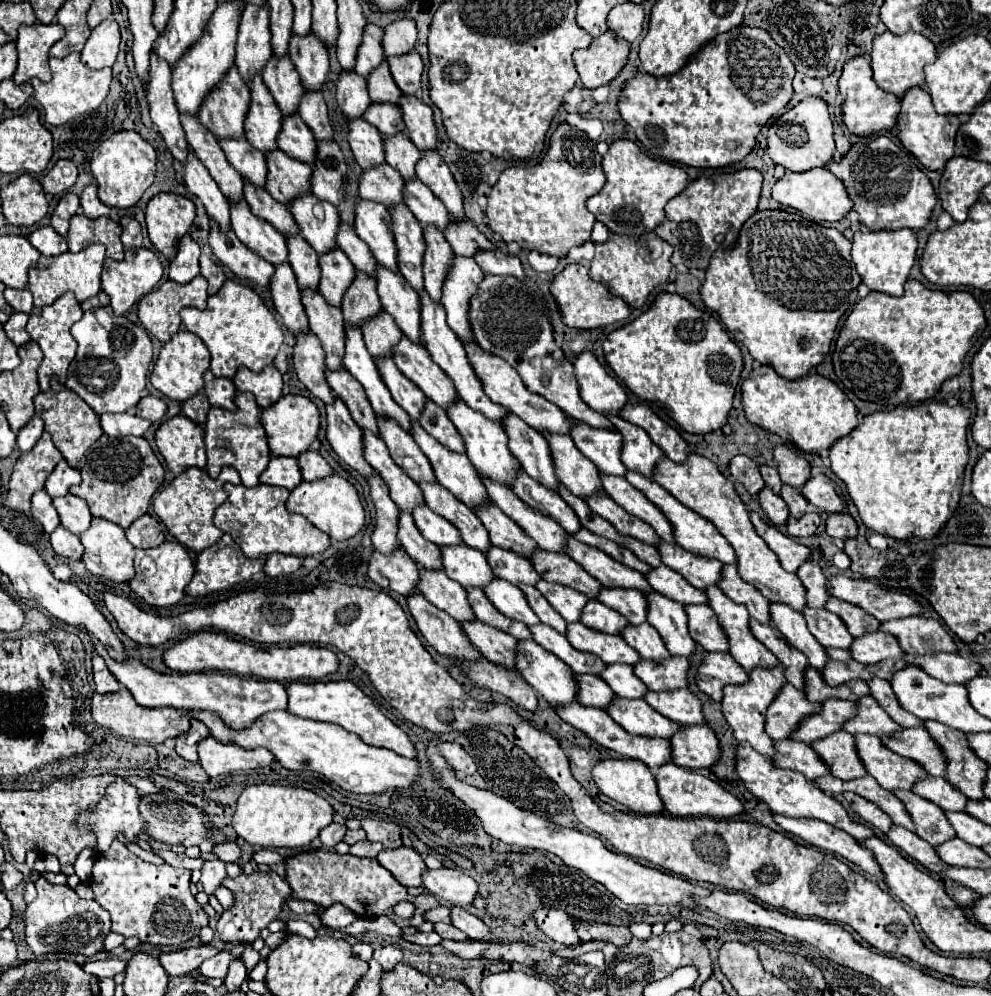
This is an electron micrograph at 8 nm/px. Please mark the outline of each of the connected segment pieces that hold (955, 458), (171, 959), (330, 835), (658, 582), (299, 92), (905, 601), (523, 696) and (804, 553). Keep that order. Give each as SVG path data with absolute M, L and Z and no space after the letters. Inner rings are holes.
M919 403L913 407L899 405L893 411L875 411L863 419L847 437L835 441L829 449L831 471L845 483L849 497L859 509L865 527L889 535L893 539L929 539L947 523L947 517L957 509L963 485L963 471L969 461L967 427L971 411L963 405L949 407L947 403Z
M211 945L191 947L191 949L177 949L177 951L165 951L159 955L159 961L163 969L173 975L185 975L191 969L197 969L205 959L217 955L217 949Z
M331 823L329 827L325 827L319 833L319 839L321 839L325 849L335 849L335 845L343 839L343 835L345 835L345 827L339 825L339 823Z
M661 565L661 567L653 569L645 577L657 593L663 593L665 597L671 597L673 601L677 601L685 607L707 603L707 597L705 597L703 591L691 589L691 585L687 585L687 581L683 581L683 577L679 577L679 573L675 573L673 569L667 569L667 565Z
M273 55L271 61L265 65L261 77L263 77L263 83L267 85L269 93L277 101L283 117L295 115L305 89L301 87L299 73L295 73L291 59Z
M845 575L829 577L829 591L833 597L863 607L877 621L885 623L891 619L903 619L923 615L923 605L913 597L879 587L869 579L851 579Z
M477 661L477 663L463 663L461 665L465 675L479 687L497 691L505 697L509 697L515 705L527 709L527 711L537 711L537 695L527 681L521 679L521 675L501 669L499 665L493 665L489 661Z
M751 511L751 521L753 521L753 527L755 531L765 539L765 543L777 553L781 565L785 567L785 571L789 573L797 573L799 565L803 565L805 561L811 559L811 549L793 541L789 535L781 533L777 527L769 525L767 521L759 519L757 513Z

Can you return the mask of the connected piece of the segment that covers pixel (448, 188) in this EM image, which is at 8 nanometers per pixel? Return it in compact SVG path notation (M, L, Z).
M437 151L425 153L419 165L415 167L415 173L433 191L433 195L443 201L443 205L455 219L467 219L465 209L463 209L463 195L459 193L459 185L455 185L451 171L447 169L447 165L443 163Z

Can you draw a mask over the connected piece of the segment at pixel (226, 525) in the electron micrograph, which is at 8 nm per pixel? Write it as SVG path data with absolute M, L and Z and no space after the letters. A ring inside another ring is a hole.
M225 483L225 491L227 499L215 511L215 527L221 529L223 533L229 533L247 557L255 559L259 555L271 553L309 557L323 553L329 547L329 537L325 533L319 533L319 529L307 525L305 517L299 517L297 513L289 513L285 509L285 501L289 497L287 489L269 487L263 483L257 487Z

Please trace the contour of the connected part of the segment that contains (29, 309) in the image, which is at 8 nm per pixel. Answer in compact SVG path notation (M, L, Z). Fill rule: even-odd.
M5 289L5 299L7 303L13 307L13 311L23 311L27 315L35 313L35 307L33 307L33 295L29 289L21 289L21 291L15 291L15 289Z

